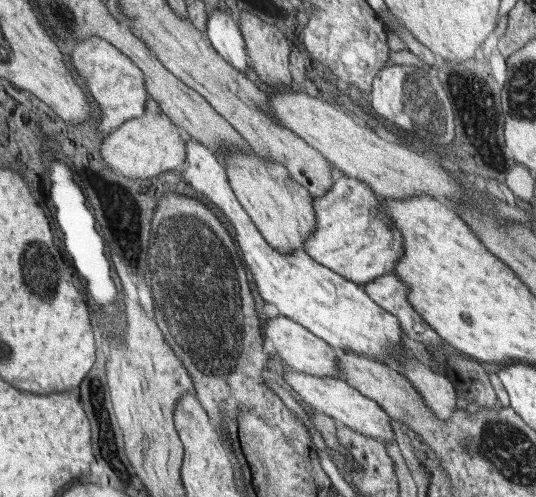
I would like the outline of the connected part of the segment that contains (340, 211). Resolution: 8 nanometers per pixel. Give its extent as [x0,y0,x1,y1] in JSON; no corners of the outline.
[304,177,404,286]

